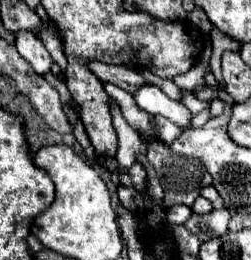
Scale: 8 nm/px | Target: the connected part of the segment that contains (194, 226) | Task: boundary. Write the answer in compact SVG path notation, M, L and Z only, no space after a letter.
M213 209L207 215L193 213L189 217L189 221L185 223L185 227L191 233L195 233L201 241L207 241L207 239L213 239L213 237L219 237L219 235L227 233L229 219L231 219L231 215L229 215L227 209Z

